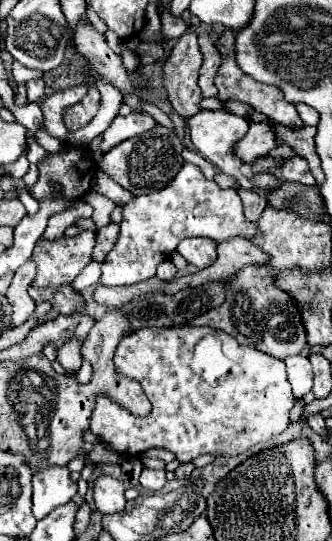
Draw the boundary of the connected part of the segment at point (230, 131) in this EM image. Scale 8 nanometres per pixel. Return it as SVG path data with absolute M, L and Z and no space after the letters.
M200 110L198 114L194 114L194 116L188 120L192 144L196 146L196 150L200 152L200 156L206 158L206 160L210 160L220 172L238 178L243 189L264 197L265 191L257 188L249 179L241 174L240 167L242 163L240 160L236 160L234 154L232 154L232 146L234 146L240 138L244 138L244 134L248 132L248 124L250 124L250 122L248 122L246 118L236 116L236 114L232 114L232 112L224 112L224 110Z

